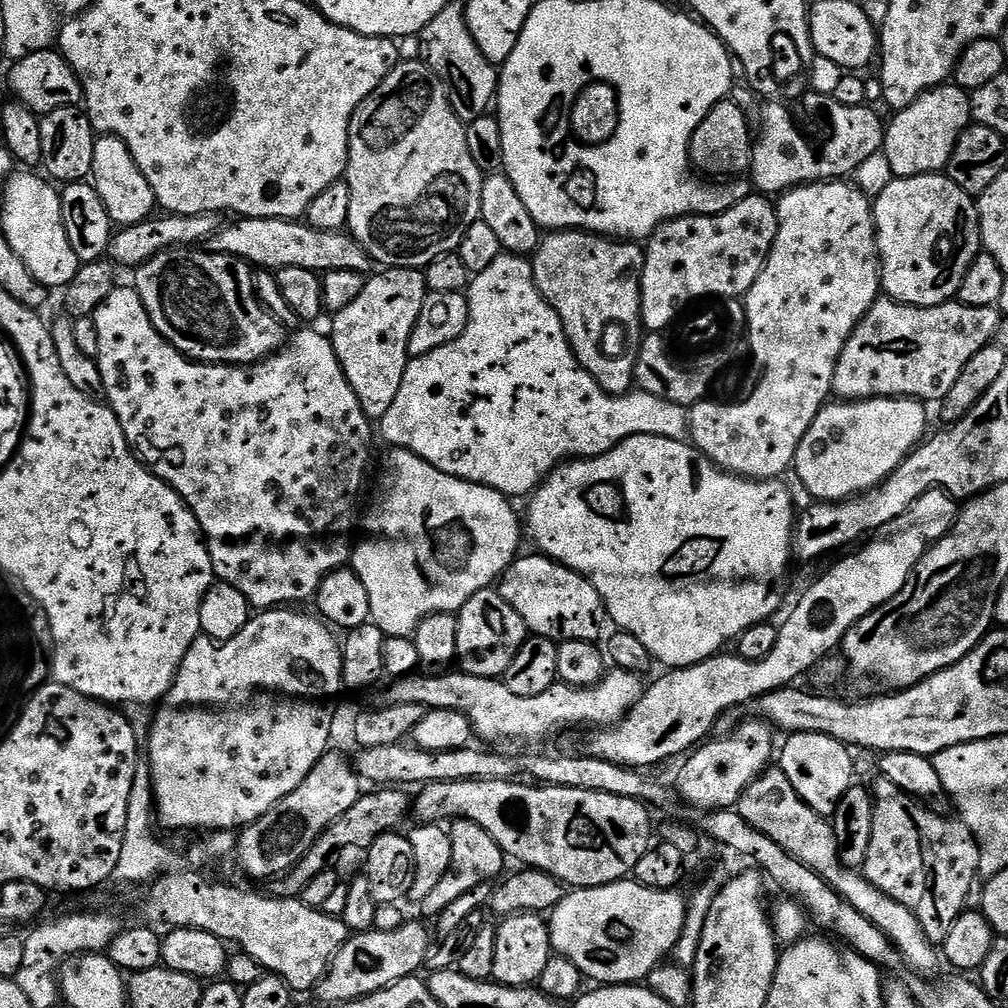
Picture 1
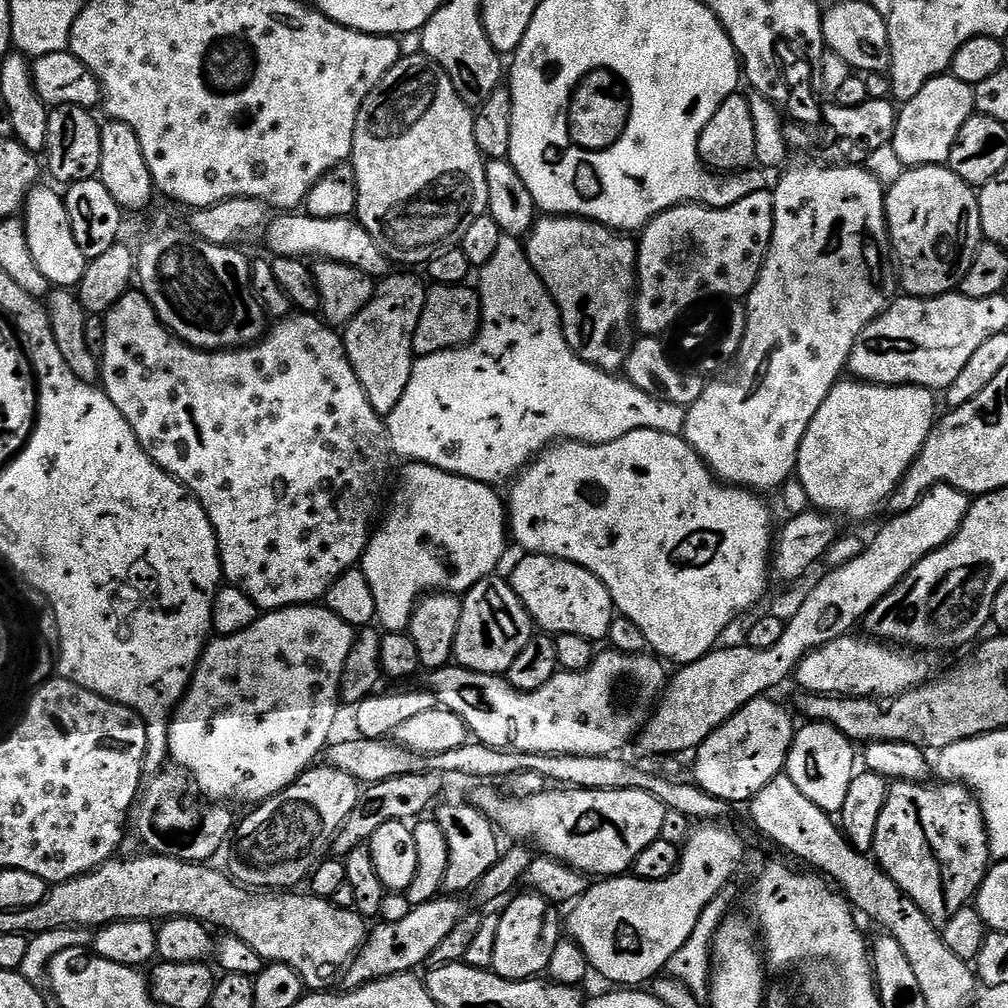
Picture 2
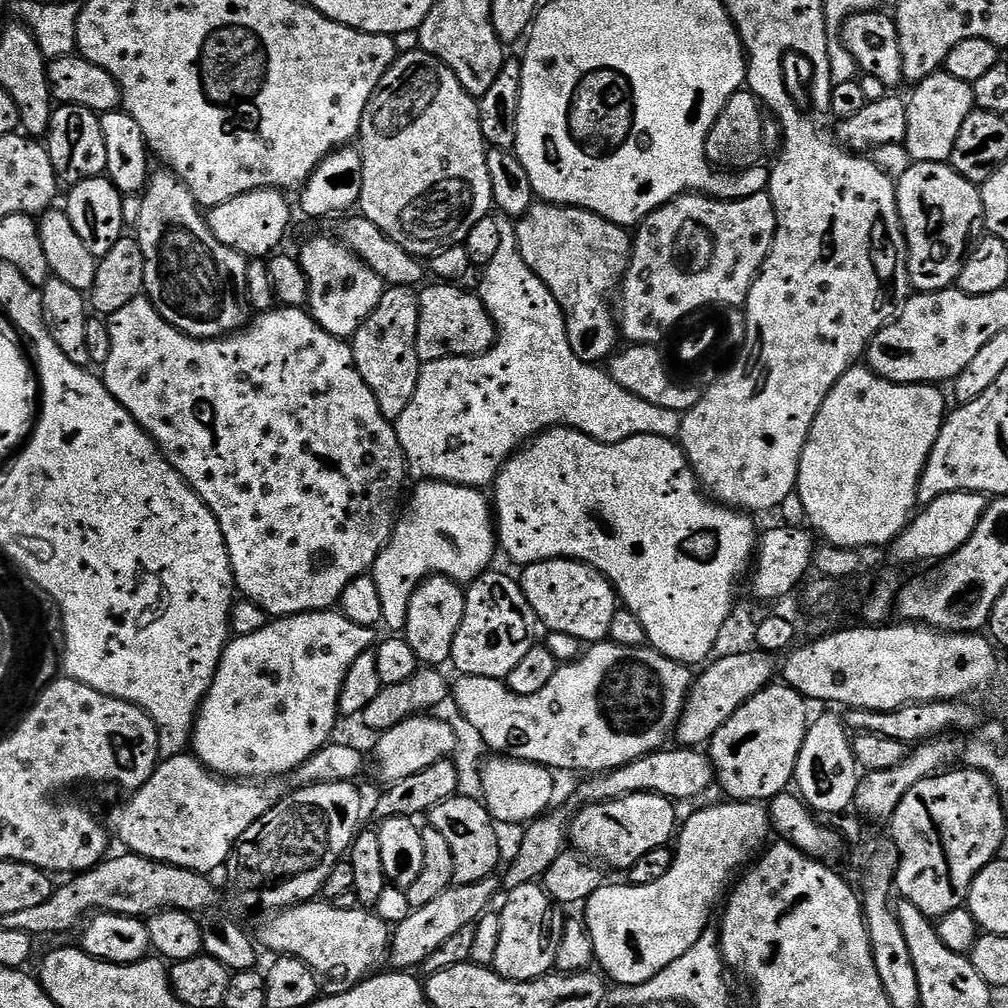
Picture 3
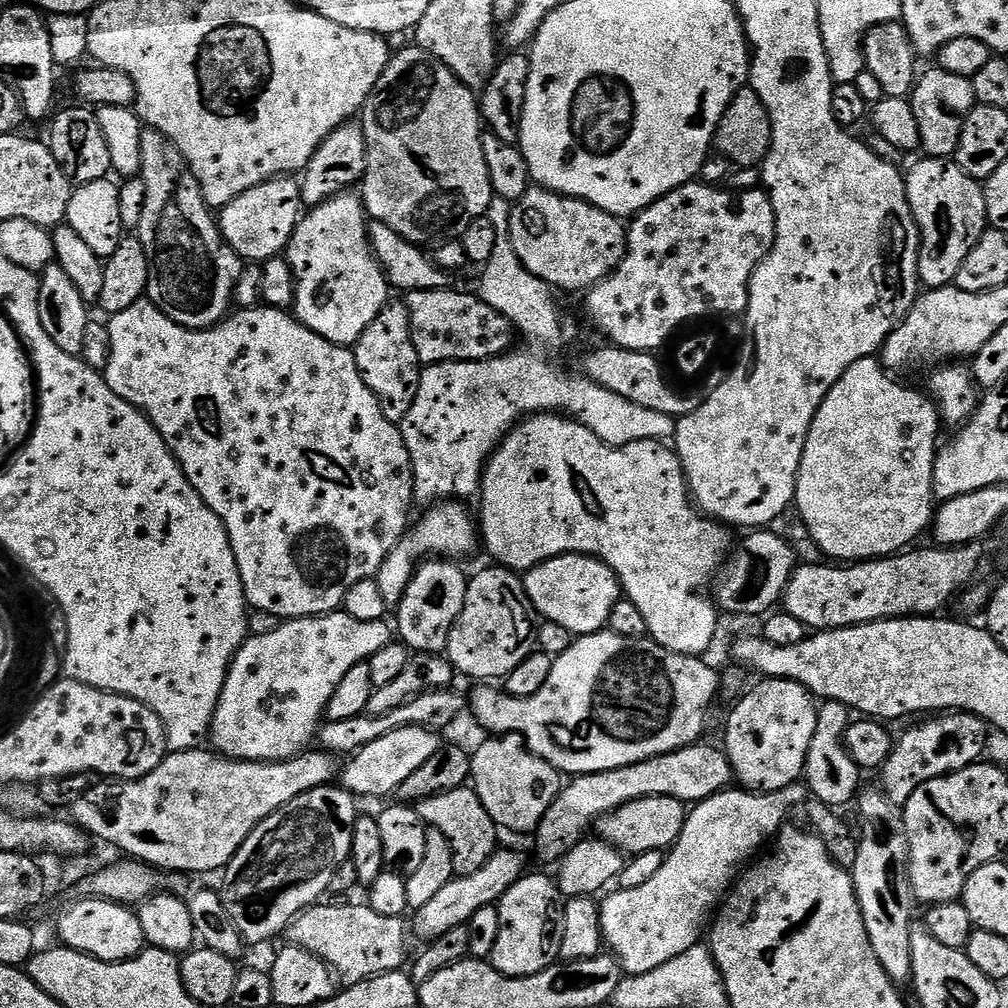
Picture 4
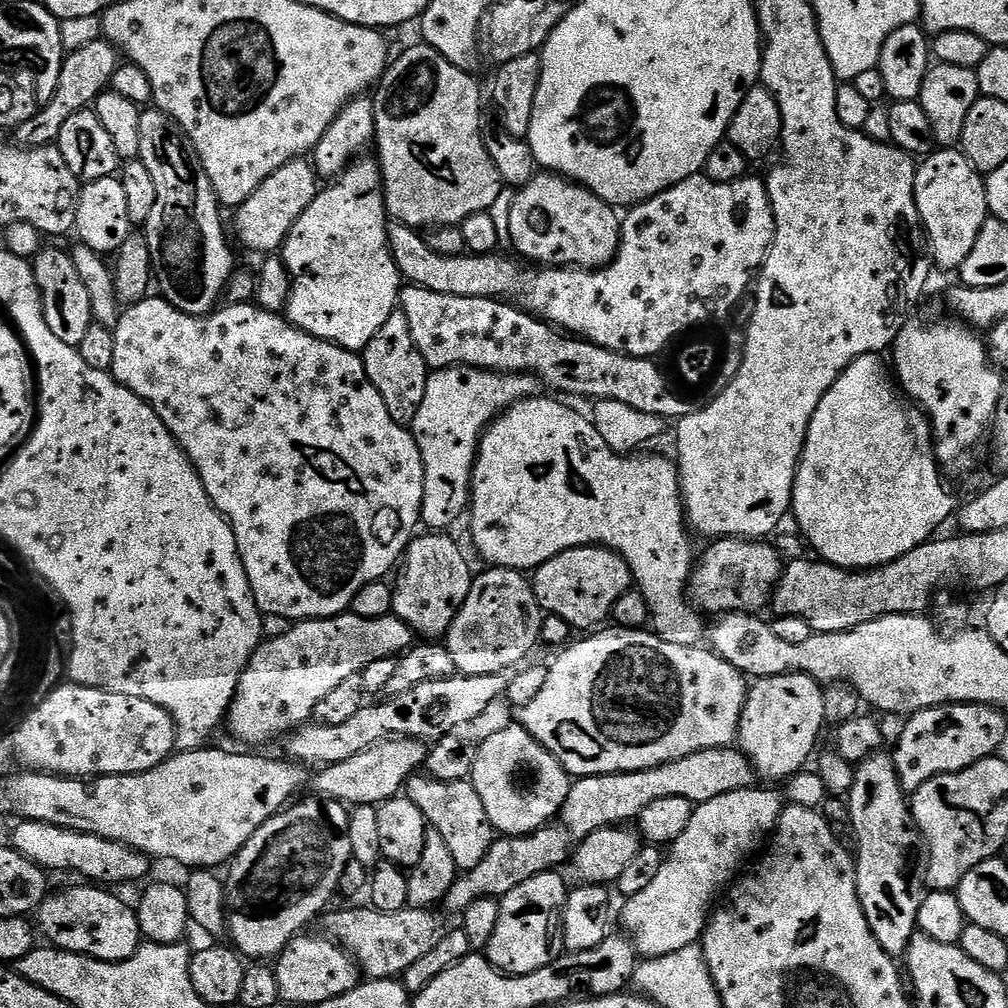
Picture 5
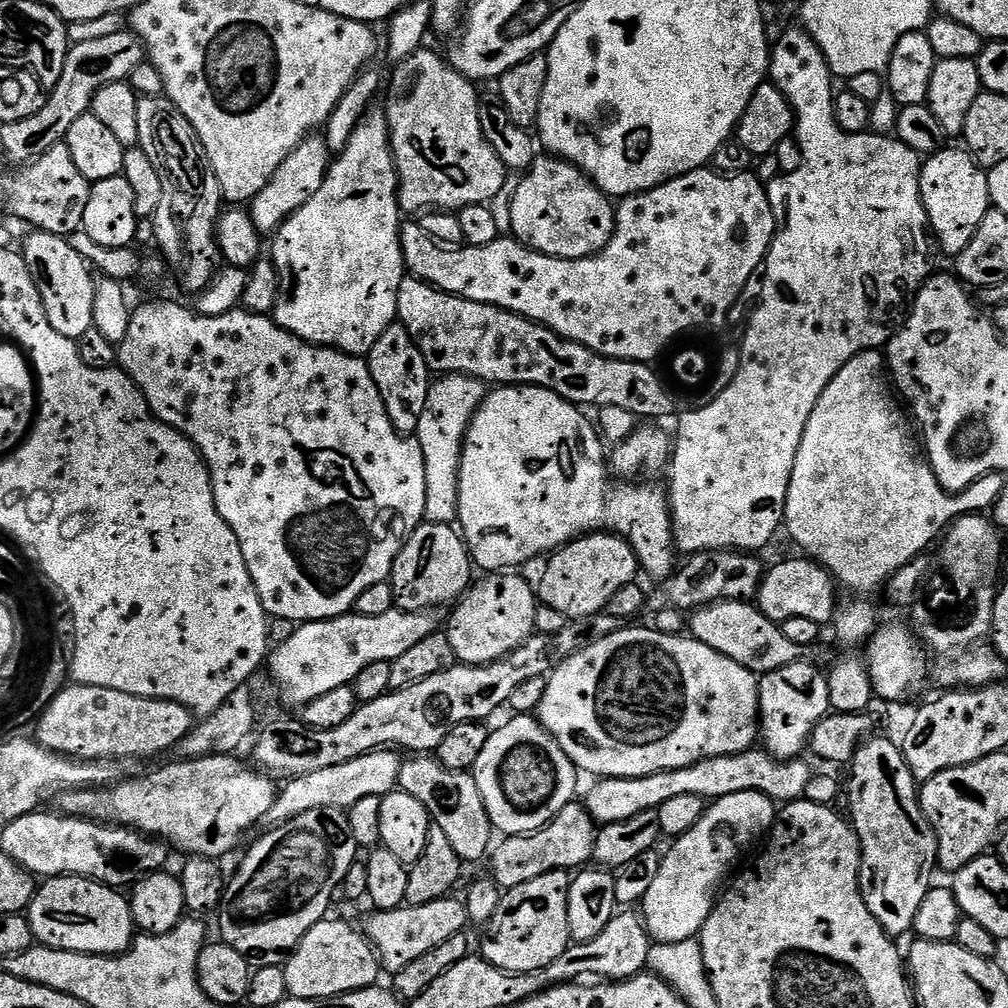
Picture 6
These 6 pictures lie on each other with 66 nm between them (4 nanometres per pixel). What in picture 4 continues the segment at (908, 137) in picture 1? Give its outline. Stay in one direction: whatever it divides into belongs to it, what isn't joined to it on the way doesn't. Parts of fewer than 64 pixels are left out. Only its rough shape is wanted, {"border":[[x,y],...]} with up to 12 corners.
{"border":[[938,66],[910,99],[920,148],[952,158],[977,105],[971,79]]}

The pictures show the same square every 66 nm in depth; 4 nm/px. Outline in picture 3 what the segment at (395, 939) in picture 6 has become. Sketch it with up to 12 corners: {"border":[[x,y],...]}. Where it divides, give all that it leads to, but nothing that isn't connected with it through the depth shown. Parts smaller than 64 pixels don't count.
{"border":[[317,898],[259,943],[346,992],[390,956],[390,924]]}

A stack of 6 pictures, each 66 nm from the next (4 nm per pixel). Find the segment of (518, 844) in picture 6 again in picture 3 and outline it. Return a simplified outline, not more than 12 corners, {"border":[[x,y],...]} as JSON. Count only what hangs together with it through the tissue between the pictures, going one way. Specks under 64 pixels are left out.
{"border":[[453,884],[391,929],[391,967],[419,969],[495,898]]}

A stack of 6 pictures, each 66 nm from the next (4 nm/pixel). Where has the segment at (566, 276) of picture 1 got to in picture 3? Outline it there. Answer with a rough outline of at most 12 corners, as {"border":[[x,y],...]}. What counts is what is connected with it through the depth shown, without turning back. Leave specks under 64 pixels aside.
{"border":[[534,202],[518,250],[554,294],[568,345],[599,365],[618,341],[614,293],[633,233]]}

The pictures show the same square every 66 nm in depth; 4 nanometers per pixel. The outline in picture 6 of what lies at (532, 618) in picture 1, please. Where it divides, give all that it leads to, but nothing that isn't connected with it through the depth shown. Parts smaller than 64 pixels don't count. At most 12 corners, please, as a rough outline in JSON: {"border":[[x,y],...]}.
{"border":[[610,532],[547,557],[539,603],[569,622],[605,611],[641,571]]}

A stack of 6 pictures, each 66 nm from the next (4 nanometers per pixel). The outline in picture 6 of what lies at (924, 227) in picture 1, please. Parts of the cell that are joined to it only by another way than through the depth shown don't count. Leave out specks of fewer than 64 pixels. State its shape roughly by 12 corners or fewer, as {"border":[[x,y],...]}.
{"border":[[963,147],[920,166],[935,243],[960,255],[990,207],[988,174]]}

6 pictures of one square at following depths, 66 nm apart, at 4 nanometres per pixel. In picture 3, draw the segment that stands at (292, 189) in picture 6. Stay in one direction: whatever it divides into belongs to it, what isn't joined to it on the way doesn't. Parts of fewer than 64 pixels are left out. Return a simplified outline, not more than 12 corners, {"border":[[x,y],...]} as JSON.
{"border":[[279,188],[207,209],[208,228],[246,258],[277,251],[292,224]]}

